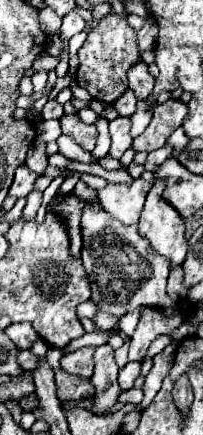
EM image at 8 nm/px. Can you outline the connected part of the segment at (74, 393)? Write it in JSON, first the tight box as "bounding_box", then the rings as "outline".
{"bounding_box":[45,346,95,402],"outline":[[[52,346],[48,349],[45,359],[53,369],[55,380],[57,380],[57,398],[65,402],[65,400],[79,400],[85,396],[93,396],[95,394],[93,382],[89,378],[79,378],[79,376],[63,372],[56,361],[57,355],[62,355],[62,351]]]}

